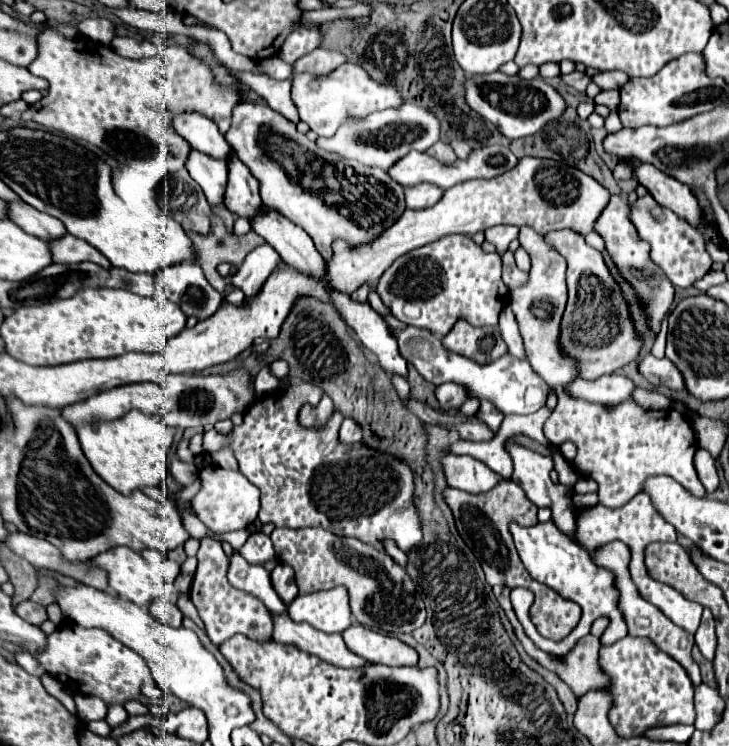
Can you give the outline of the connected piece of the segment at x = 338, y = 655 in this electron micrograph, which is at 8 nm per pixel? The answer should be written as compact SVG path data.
M273 614L273 640L281 644L295 644L309 654L319 656L325 662L331 662L339 668L363 668L369 666L367 660L353 654L341 634L325 634L307 626L307 622L293 622L289 614Z

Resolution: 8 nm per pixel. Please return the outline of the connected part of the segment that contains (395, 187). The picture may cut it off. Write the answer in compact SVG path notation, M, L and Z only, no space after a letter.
M247 102L235 106L233 126L225 134L239 160L257 178L263 204L301 226L325 260L333 254L331 242L335 238L345 238L351 244L371 242L397 222L405 210L403 188L385 170L321 152L315 142L303 136L293 122L267 104Z

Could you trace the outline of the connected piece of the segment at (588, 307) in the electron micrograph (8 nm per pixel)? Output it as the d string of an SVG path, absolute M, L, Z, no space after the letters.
M573 230L549 232L545 240L567 258L567 288L569 300L561 320L561 350L565 358L577 362L577 374L585 380L595 380L613 374L637 358L641 340L635 334L633 322L627 312L621 288L613 282L601 252L587 246L585 238Z

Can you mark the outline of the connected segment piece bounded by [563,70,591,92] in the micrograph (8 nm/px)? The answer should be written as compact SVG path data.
M571 72L571 74L567 74L567 76L563 76L563 80L567 80L573 88L577 88L577 90L581 90L583 88L583 92L585 92L585 88L589 86L589 82L591 82L591 76L589 74L585 74L585 72Z

